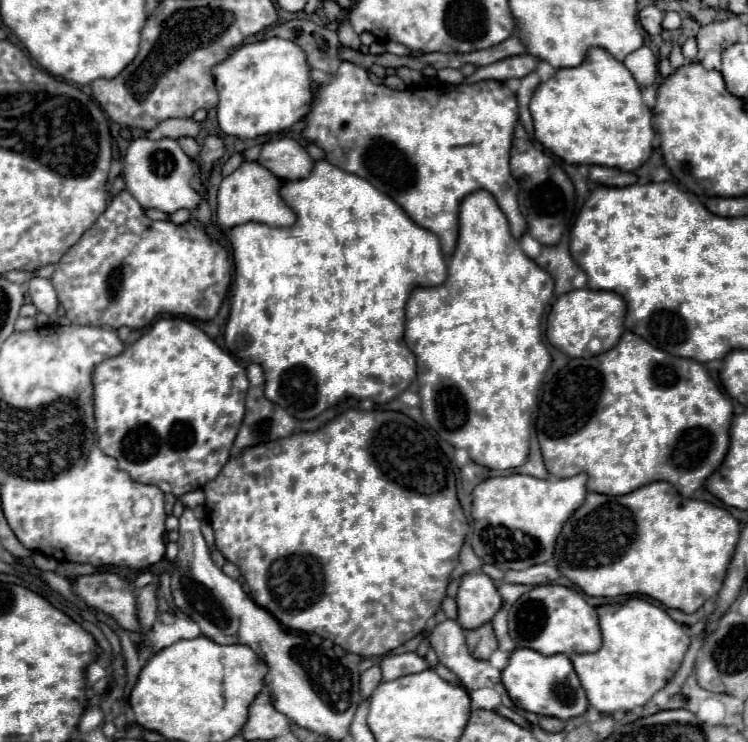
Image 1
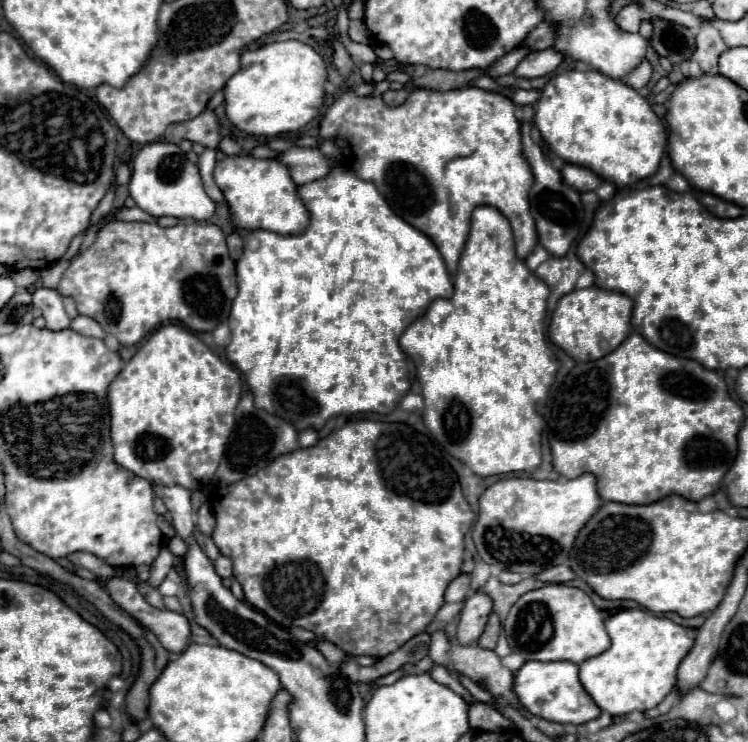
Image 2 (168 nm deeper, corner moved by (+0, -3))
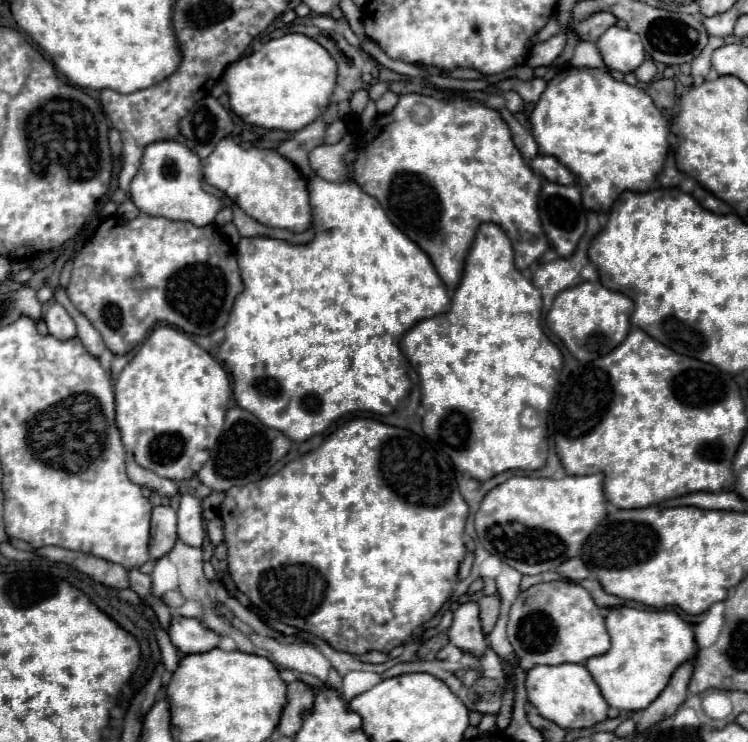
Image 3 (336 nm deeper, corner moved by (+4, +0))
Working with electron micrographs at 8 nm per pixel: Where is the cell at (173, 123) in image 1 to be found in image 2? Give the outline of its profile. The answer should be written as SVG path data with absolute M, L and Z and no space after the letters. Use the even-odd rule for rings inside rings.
M206 108L194 120L168 126L164 140L172 142L172 144L180 144L182 140L190 140L190 142L198 142L206 148L216 150L216 146L220 142L220 122L216 118L216 112Z

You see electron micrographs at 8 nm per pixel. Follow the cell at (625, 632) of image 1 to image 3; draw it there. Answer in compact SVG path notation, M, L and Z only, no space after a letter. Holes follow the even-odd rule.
M619 606L610 609L606 617L606 629L612 647L598 657L586 661L586 669L600 687L606 703L620 711L646 709L668 685L672 671L692 659L698 651L694 625L702 620L704 613L691 616L697 622L683 619L672 609L641 609Z

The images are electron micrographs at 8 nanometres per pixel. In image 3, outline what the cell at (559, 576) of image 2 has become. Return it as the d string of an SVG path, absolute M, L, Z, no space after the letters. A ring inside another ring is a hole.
M580 557L564 561L560 567L556 567L556 573L560 577L564 577L568 581L576 581L576 583L582 581L582 579L586 579L586 577L590 577L590 573L588 573L588 569L586 569L586 565L582 563Z

